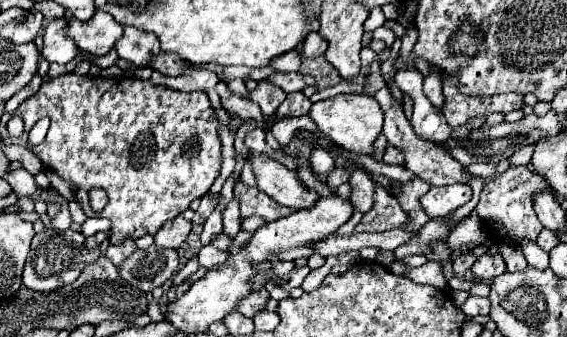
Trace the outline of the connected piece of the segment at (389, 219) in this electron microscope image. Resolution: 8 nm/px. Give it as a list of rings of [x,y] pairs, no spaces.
[[[376,185],[374,209],[362,217],[362,221],[356,225],[354,233],[400,229],[406,221],[408,221],[408,215],[400,207],[400,203],[396,203],[396,199],[388,191],[384,191],[380,185]]]

